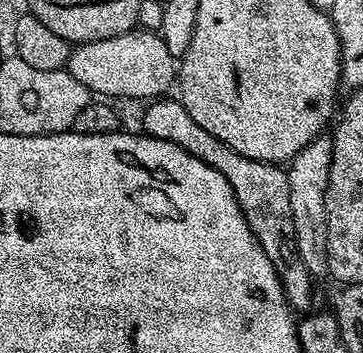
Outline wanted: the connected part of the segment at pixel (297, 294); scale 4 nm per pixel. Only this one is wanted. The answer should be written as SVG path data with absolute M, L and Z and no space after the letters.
M160 97L145 107L148 108L144 111L143 134L162 141L170 141L186 149L186 153L198 157L198 161L206 161L206 165L222 173L222 177L234 191L234 197L246 217L246 225L250 225L254 237L260 242L266 257L270 257L274 265L289 308L297 312L300 310L300 313L311 312L314 277L308 272L306 265L302 265L302 257L298 255L294 241L294 216L290 214L290 181L287 170L274 163L254 161L250 157L242 157L242 153L234 153L234 149L218 141L214 133L206 133L206 129L202 129L202 125L198 125L198 121L194 121L194 117L186 113L179 98Z

